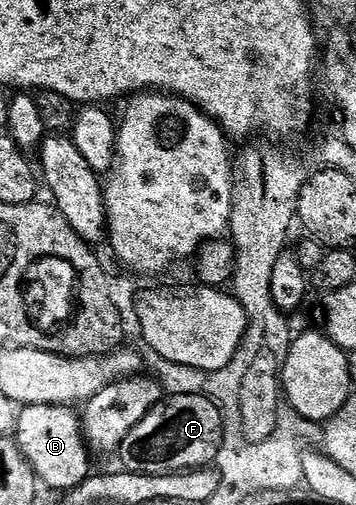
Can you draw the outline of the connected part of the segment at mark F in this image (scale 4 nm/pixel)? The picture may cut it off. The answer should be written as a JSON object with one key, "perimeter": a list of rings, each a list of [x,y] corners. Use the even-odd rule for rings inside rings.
{"perimeter":[[[204,394],[173,395],[165,397],[155,404],[146,416],[123,439],[119,456],[120,466],[131,473],[148,475],[174,475],[176,471],[191,471],[195,464],[208,467],[216,460],[217,452],[222,445],[223,420],[221,408]]]}

